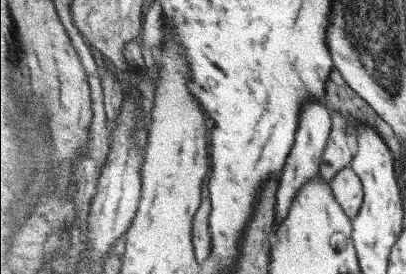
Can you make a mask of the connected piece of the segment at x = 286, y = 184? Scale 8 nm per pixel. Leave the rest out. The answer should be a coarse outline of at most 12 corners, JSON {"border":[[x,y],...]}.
{"border":[[308,101],[278,187],[275,227],[321,171],[333,133],[323,101]]}

